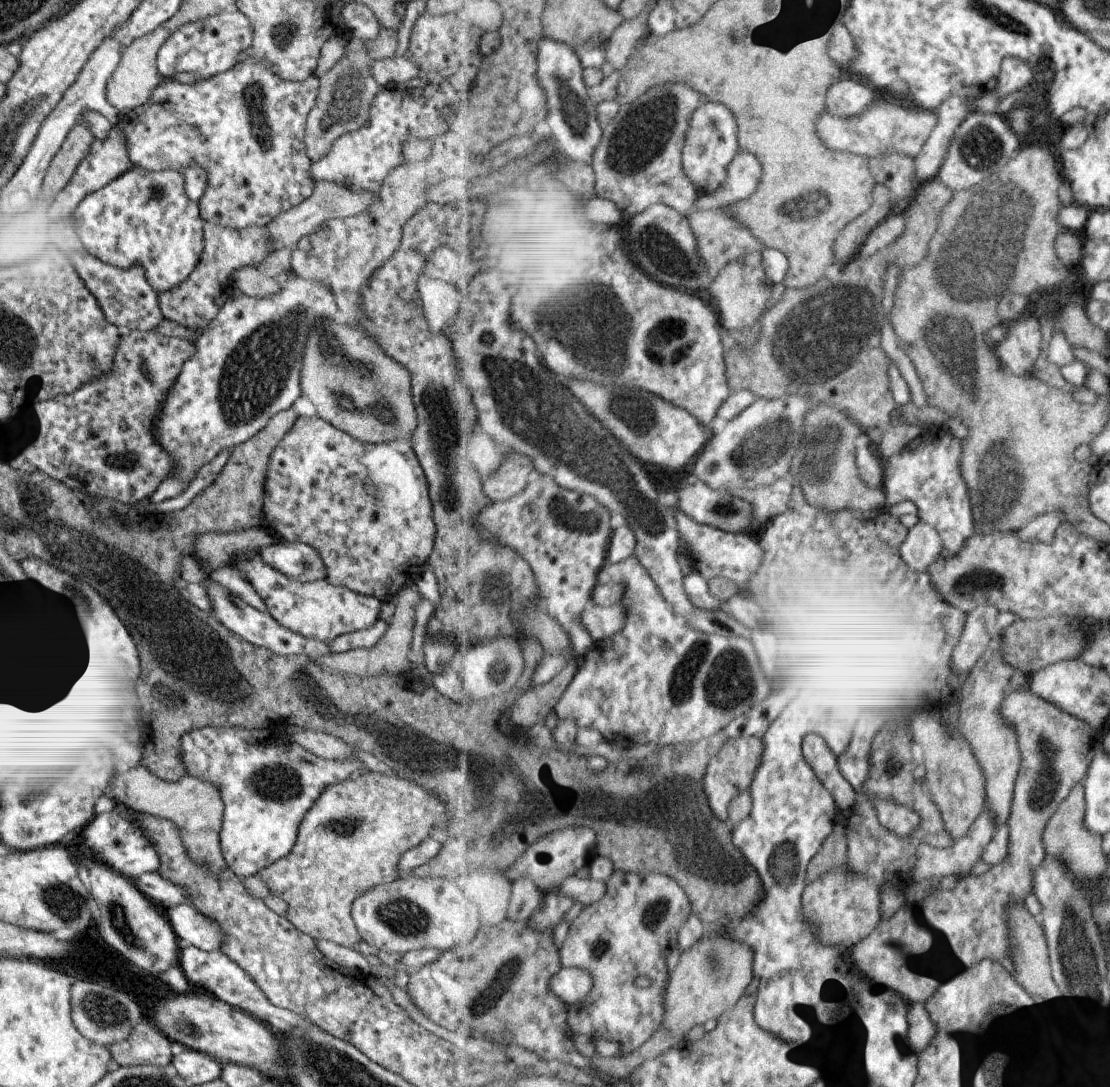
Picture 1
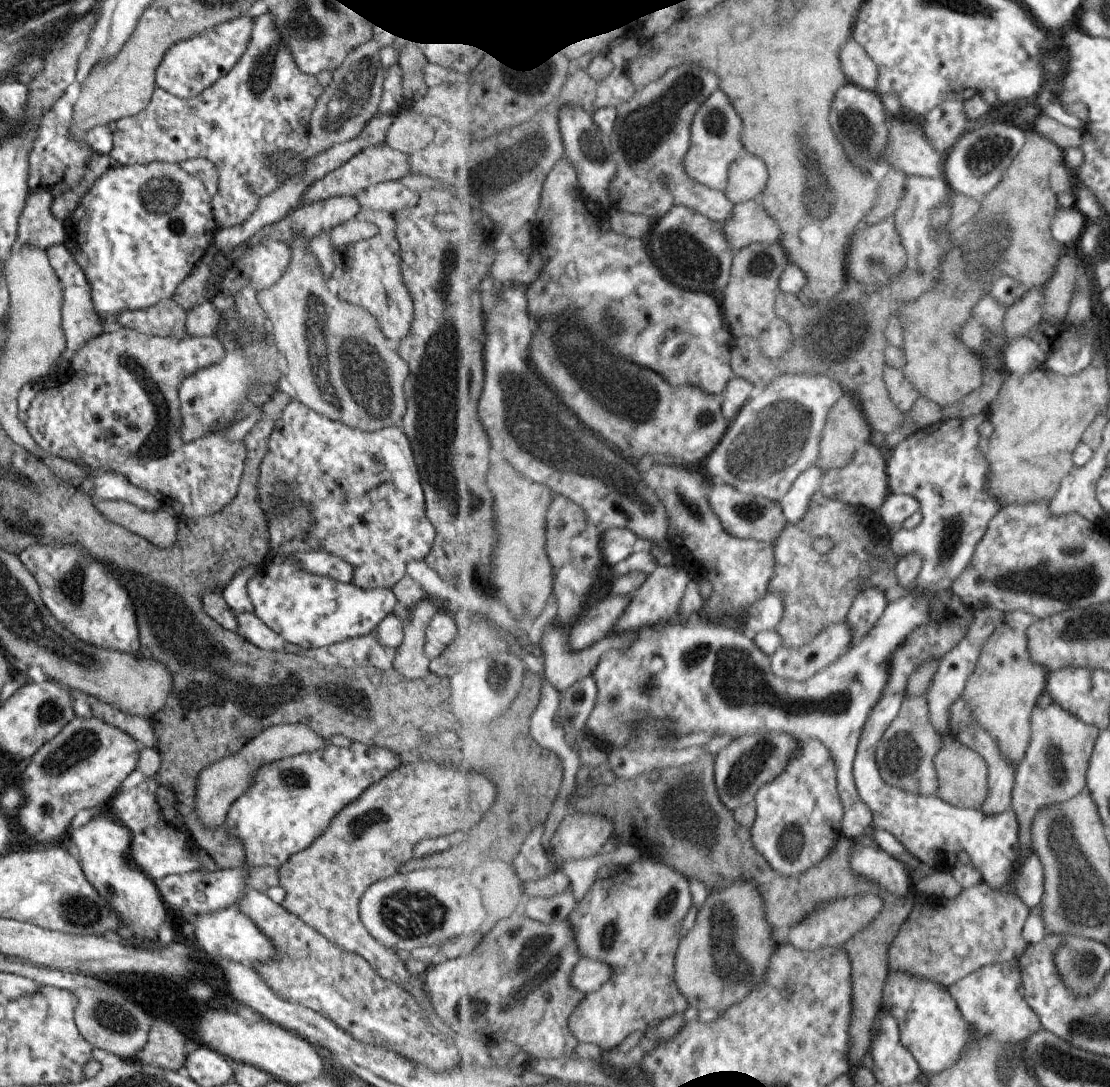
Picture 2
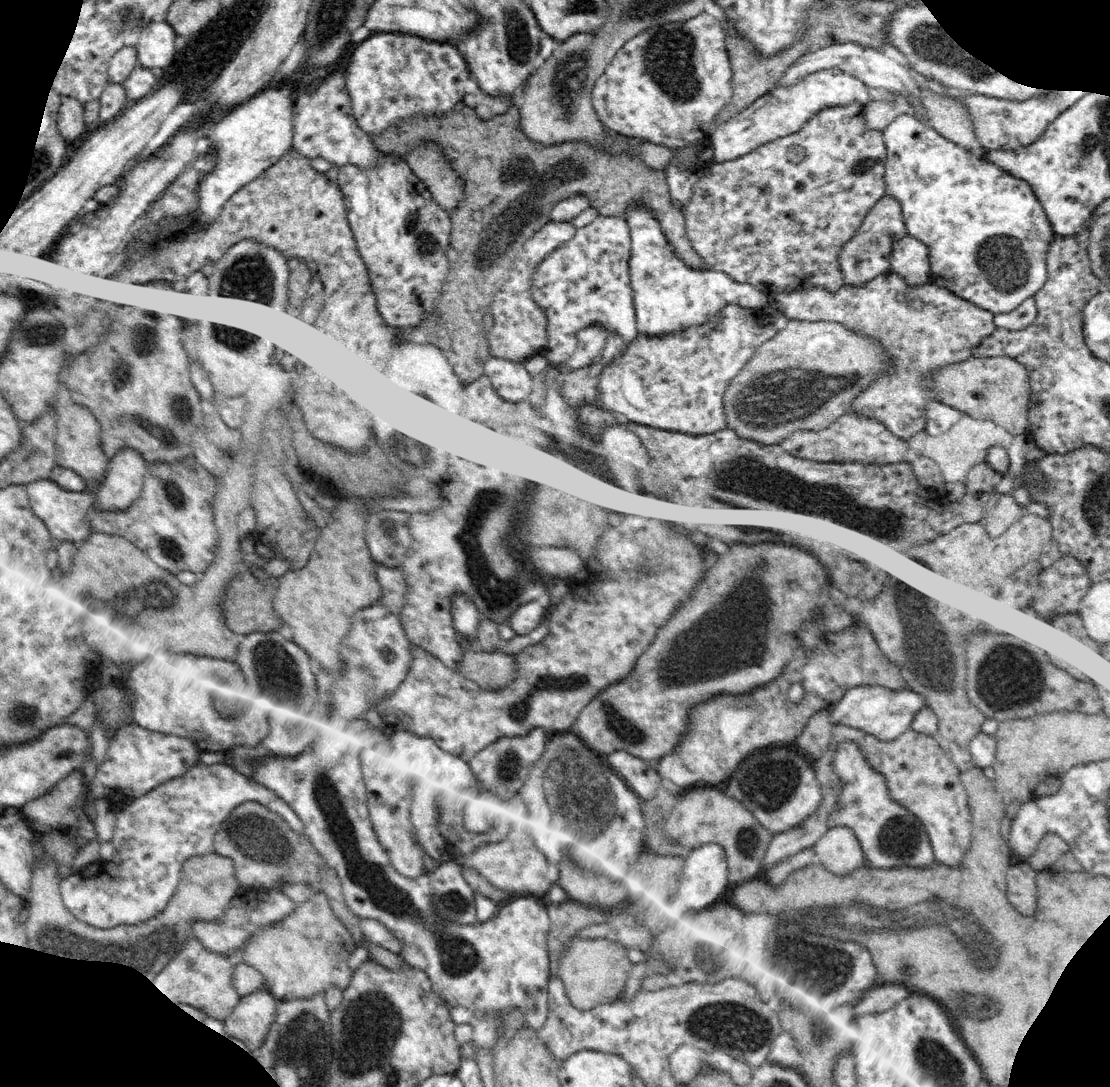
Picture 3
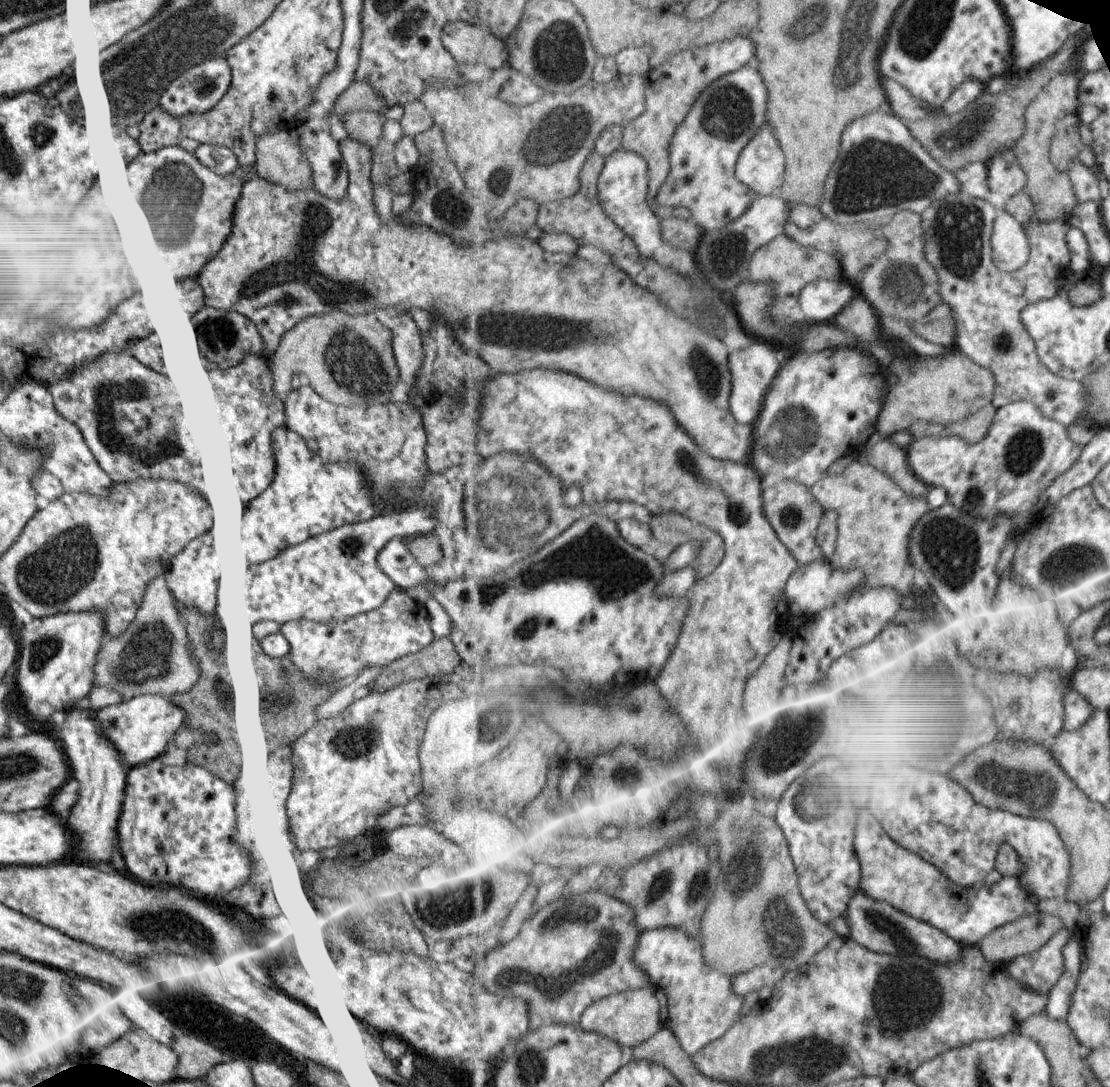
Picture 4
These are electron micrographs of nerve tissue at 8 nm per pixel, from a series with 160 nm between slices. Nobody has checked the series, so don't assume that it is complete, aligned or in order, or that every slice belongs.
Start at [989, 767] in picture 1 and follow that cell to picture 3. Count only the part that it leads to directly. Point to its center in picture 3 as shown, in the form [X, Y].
[298, 958]

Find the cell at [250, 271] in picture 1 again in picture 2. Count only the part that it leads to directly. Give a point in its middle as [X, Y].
[335, 355]

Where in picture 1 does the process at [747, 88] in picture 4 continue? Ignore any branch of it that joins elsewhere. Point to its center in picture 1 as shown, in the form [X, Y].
[713, 142]

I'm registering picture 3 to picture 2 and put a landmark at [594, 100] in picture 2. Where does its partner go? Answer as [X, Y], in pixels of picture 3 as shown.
[955, 725]

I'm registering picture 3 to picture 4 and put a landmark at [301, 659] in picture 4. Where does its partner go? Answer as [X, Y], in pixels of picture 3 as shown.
[525, 242]

